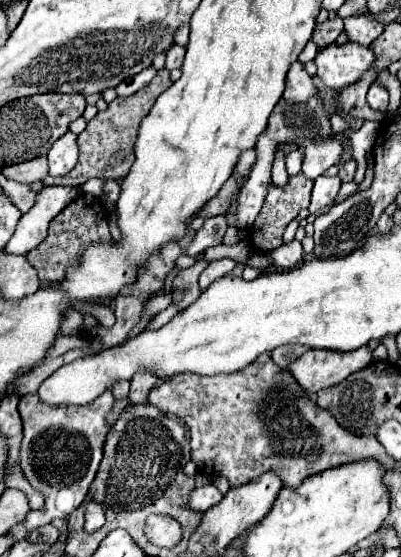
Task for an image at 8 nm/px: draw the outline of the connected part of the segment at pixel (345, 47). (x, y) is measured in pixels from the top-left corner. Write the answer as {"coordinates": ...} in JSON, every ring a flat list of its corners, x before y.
{"coordinates":[[343,43,343,45,329,45,321,49,315,57,317,65,317,77,331,89,339,91,347,83,353,83,367,71,371,65,371,59,375,59,369,51,369,47,363,47,359,43]]}

